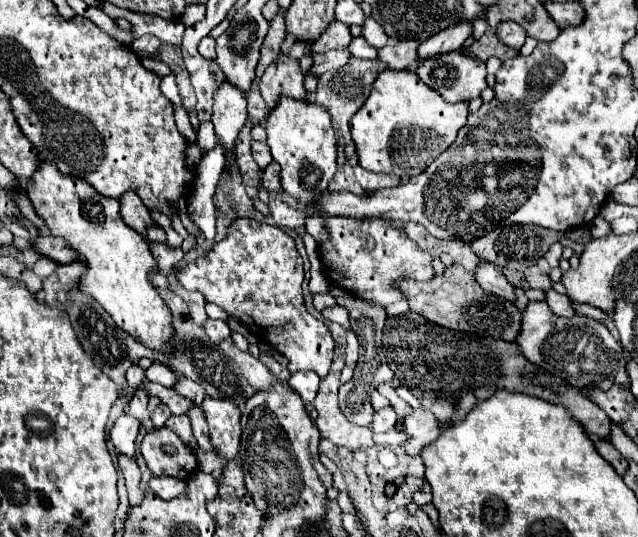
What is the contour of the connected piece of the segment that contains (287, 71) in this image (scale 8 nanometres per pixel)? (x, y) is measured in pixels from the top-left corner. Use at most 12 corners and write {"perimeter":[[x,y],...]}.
{"perimeter":[[279,54],[261,82],[269,108],[287,92],[307,100],[299,60]]}

